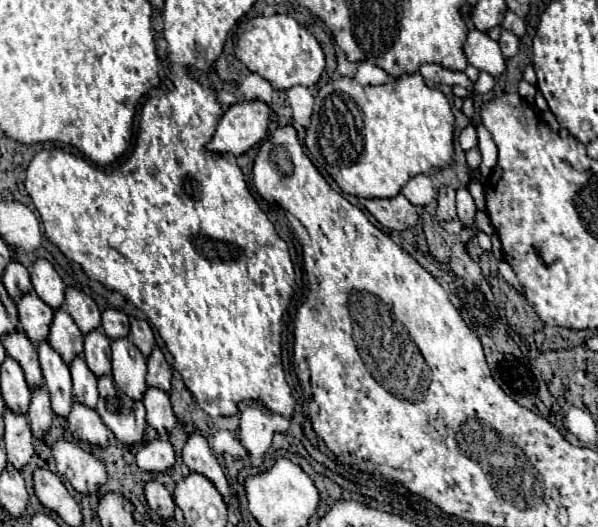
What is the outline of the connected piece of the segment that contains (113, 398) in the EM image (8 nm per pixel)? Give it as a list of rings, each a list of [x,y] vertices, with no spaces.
[[[101,375],[97,379],[99,403],[97,413],[103,423],[113,431],[113,435],[125,443],[135,445],[141,441],[145,431],[145,407],[141,401],[131,401],[123,391],[115,387],[111,375]]]

